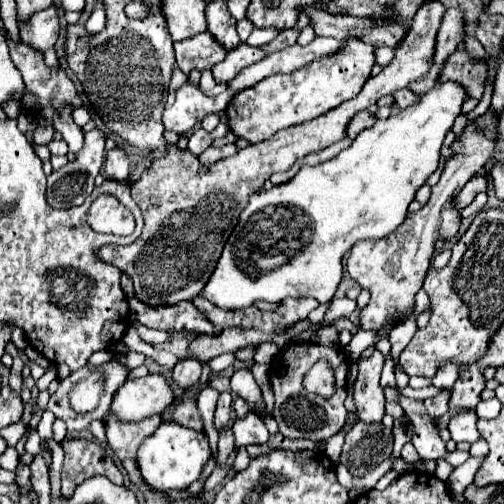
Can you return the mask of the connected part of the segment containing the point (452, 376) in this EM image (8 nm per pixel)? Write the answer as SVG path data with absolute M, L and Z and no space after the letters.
M446 363L444 367L440 367L440 371L432 377L432 385L436 389L452 389L454 383L458 379L458 367L454 363Z

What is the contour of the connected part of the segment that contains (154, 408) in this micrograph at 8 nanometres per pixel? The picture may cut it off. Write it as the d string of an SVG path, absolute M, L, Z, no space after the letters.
M146 375L142 379L128 379L114 395L112 407L110 411L116 413L118 419L122 421L142 421L150 415L160 415L166 407L170 407L176 401L176 395L172 391L172 387L168 385L164 375Z

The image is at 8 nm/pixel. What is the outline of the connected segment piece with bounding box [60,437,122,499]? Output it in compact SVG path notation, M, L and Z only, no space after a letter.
M74 437L64 439L64 463L62 463L62 495L68 499L76 485L82 483L82 479L88 479L92 475L106 475L112 483L122 485L122 473L114 465L112 453L94 443L86 437Z

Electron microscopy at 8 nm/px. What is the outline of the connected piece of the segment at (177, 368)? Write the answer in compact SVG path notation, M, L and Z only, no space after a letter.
M188 357L188 359L178 361L178 365L174 365L172 379L182 389L190 389L192 385L196 385L200 373L202 373L202 363L196 361L196 359L192 359L192 357Z

